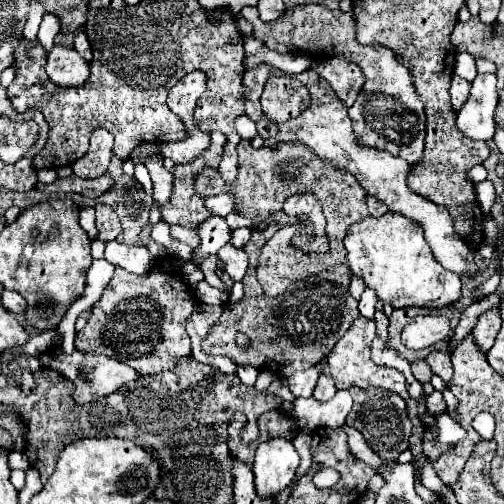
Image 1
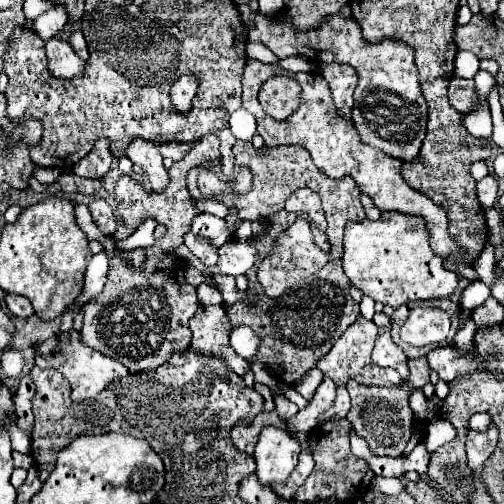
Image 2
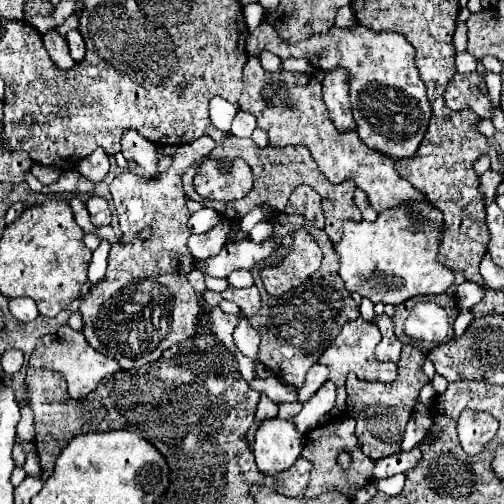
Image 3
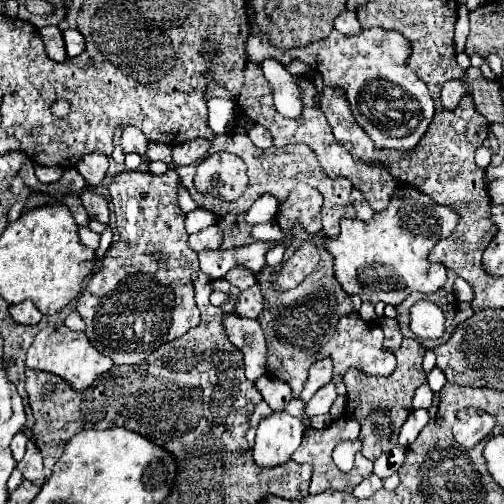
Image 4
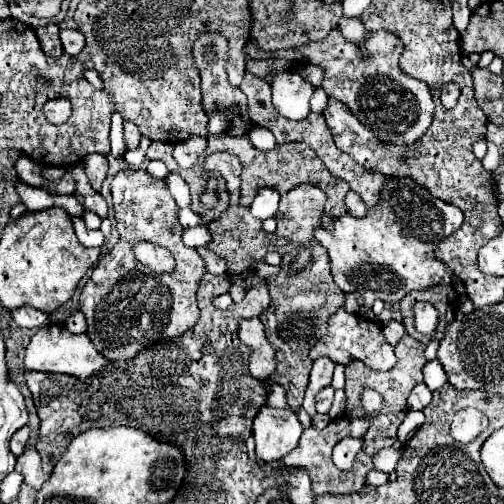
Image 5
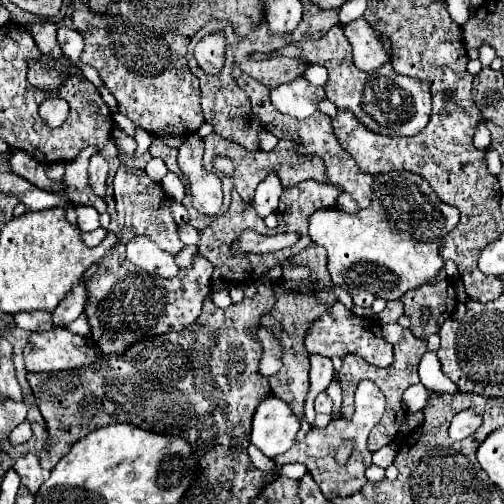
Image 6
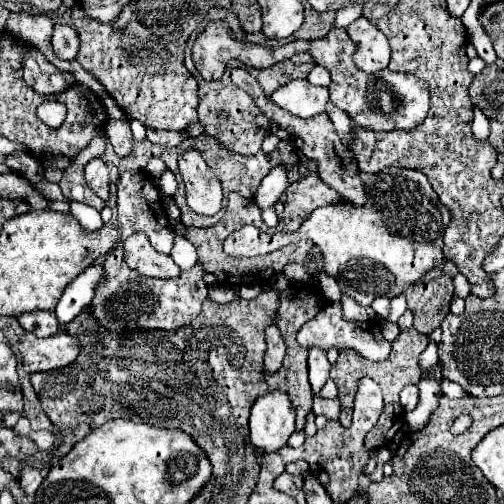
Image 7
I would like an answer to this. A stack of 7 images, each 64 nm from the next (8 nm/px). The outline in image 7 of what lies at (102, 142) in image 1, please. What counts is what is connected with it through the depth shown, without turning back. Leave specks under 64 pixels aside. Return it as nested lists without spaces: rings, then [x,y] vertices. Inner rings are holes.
[[[94,158],[86,164],[86,170],[84,170],[84,176],[86,176],[86,182],[90,186],[90,190],[102,198],[102,200],[108,200],[108,166],[104,164],[102,158]]]

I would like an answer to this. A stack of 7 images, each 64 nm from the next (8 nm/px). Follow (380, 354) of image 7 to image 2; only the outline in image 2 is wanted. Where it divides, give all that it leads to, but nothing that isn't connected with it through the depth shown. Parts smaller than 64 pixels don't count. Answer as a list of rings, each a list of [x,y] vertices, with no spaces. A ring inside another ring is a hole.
[[[360,316],[354,324],[348,326],[348,330],[340,336],[340,340],[336,340],[332,350],[318,362],[318,368],[324,370],[324,376],[332,378],[336,386],[346,386],[348,380],[356,380],[362,386],[400,386],[402,378],[394,368],[380,368],[370,360],[376,336],[378,336],[376,324]]]

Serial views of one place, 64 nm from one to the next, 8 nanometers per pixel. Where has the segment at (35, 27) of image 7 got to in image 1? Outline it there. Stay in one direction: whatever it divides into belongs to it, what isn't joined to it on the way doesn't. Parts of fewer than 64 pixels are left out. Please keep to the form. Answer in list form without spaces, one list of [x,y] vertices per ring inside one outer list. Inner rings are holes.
[[[54,46],[48,54],[46,72],[56,86],[78,88],[88,80],[90,64],[74,48]]]

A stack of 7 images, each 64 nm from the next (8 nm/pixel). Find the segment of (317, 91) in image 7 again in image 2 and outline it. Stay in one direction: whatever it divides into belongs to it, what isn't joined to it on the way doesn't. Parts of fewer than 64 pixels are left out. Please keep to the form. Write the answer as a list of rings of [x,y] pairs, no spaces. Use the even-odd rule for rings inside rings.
[[[256,42],[246,44],[246,54],[250,58],[258,58],[260,62],[270,62],[270,64],[276,64],[276,60],[278,60],[264,44],[256,44]]]

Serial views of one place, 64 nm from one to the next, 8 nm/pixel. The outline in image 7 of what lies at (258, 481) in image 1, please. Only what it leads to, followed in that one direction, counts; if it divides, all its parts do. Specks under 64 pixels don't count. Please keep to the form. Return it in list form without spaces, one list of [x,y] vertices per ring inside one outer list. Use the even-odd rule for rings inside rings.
[[[284,392],[260,396],[250,414],[250,442],[266,454],[278,452],[296,432],[294,408]]]

